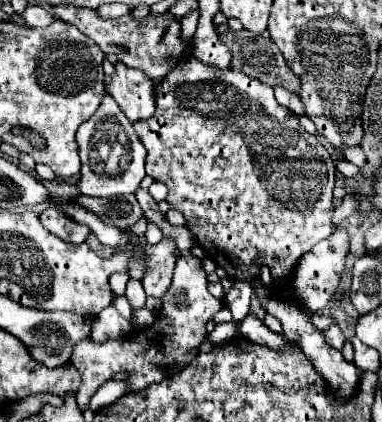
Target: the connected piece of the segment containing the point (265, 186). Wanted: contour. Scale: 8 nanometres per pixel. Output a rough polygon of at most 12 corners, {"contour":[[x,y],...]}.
{"contour":[[195,57],[133,129],[205,255],[331,397],[359,369],[259,287],[335,229],[335,163],[273,87]]}

